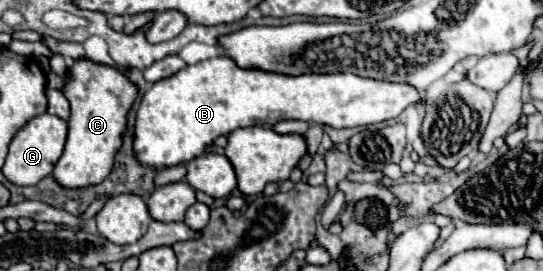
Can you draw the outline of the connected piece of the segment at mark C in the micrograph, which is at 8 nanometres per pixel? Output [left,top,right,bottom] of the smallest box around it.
[53,60,137,188]

